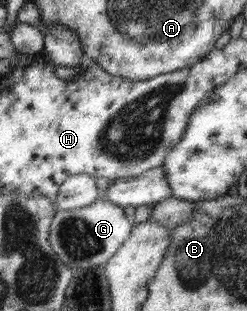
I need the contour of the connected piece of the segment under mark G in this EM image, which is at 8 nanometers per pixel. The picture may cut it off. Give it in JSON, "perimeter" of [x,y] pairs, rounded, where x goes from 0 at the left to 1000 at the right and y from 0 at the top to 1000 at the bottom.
{"perimeter":[[[393,643],[352,666],[235,675],[202,733],[202,788],[235,833],[287,862],[413,862],[530,759],[543,717],[522,711],[498,669],[433,643]]]}

